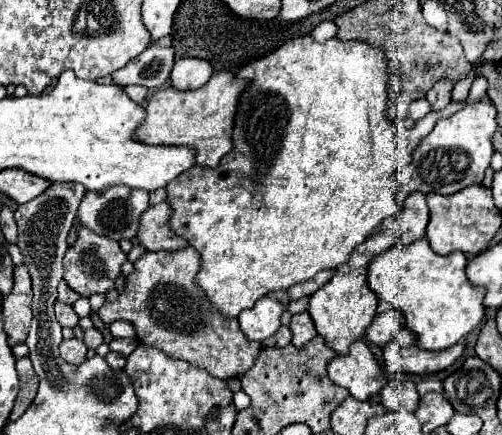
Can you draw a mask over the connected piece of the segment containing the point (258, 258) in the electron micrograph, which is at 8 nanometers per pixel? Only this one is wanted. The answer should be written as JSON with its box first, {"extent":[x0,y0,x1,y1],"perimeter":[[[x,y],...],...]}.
{"extent":[165,36,435,318],"perimeter":[[[297,36],[271,54],[253,60],[245,66],[241,66],[235,72],[237,78],[245,78],[247,86],[239,96],[237,102],[237,114],[233,124],[233,148],[227,152],[217,168],[203,168],[193,166],[187,172],[183,172],[179,178],[175,178],[165,190],[167,190],[167,204],[171,208],[169,226],[175,234],[183,236],[199,254],[201,254],[201,270],[195,276],[195,284],[205,292],[207,300],[213,304],[213,308],[223,318],[237,318],[243,310],[253,308],[259,298],[263,298],[269,292],[275,290],[287,290],[295,282],[311,280],[317,272],[327,268],[337,268],[339,264],[347,262],[347,256],[351,256],[353,248],[361,244],[365,238],[375,234],[381,226],[381,222],[389,216],[393,216],[401,206],[395,202],[395,170],[403,168],[405,162],[411,160],[411,150],[421,142],[425,134],[429,134],[435,126],[435,120],[417,120],[413,128],[403,128],[391,122],[385,114],[387,106],[387,86],[389,86],[389,74],[387,74],[387,58],[383,50],[365,46],[365,42],[343,42],[337,38],[331,38],[327,42],[315,42],[309,36]]]}

